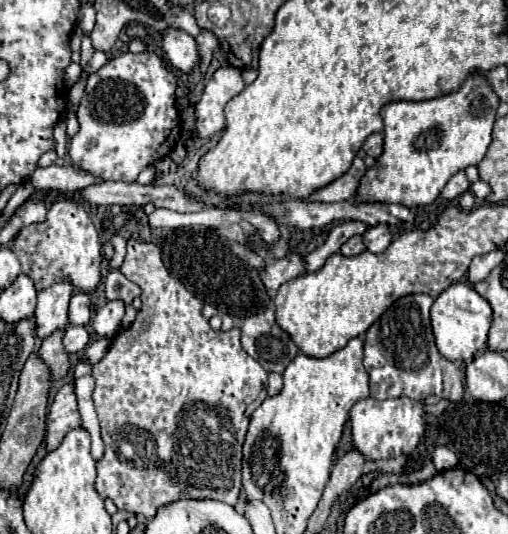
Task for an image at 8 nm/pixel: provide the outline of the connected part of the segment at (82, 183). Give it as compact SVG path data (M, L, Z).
M50 165L46 169L38 167L30 177L36 191L82 191L90 185L104 183L104 179L80 169L78 165Z

